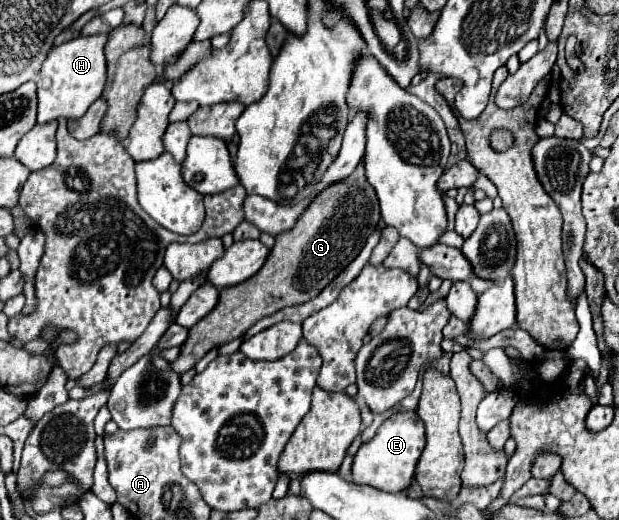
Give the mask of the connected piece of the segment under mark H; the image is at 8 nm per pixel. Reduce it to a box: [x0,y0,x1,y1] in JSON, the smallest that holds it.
[35,35,107,123]

